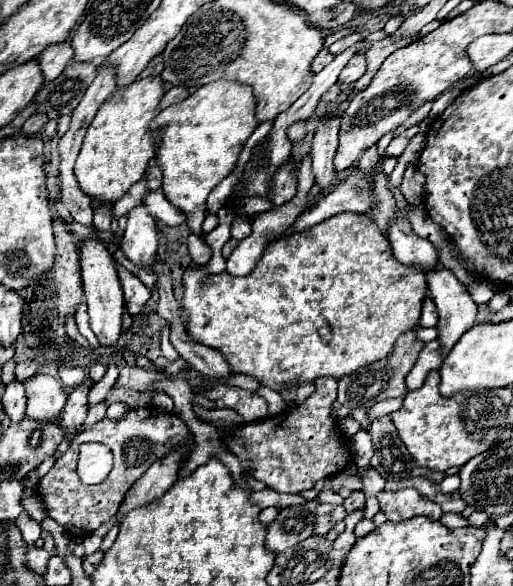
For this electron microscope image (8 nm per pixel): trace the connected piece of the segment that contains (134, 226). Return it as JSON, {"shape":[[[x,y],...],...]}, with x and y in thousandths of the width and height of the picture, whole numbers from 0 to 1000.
{"shape":[[[281,346],[265,350],[250,363],[250,387],[234,425],[246,432],[253,445],[269,452],[285,452],[304,442],[308,387],[304,387],[304,374],[292,367]]]}

